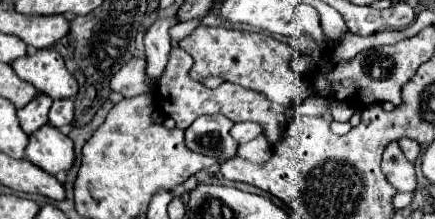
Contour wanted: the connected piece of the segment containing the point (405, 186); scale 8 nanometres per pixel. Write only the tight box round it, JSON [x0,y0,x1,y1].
[381,141,417,193]

